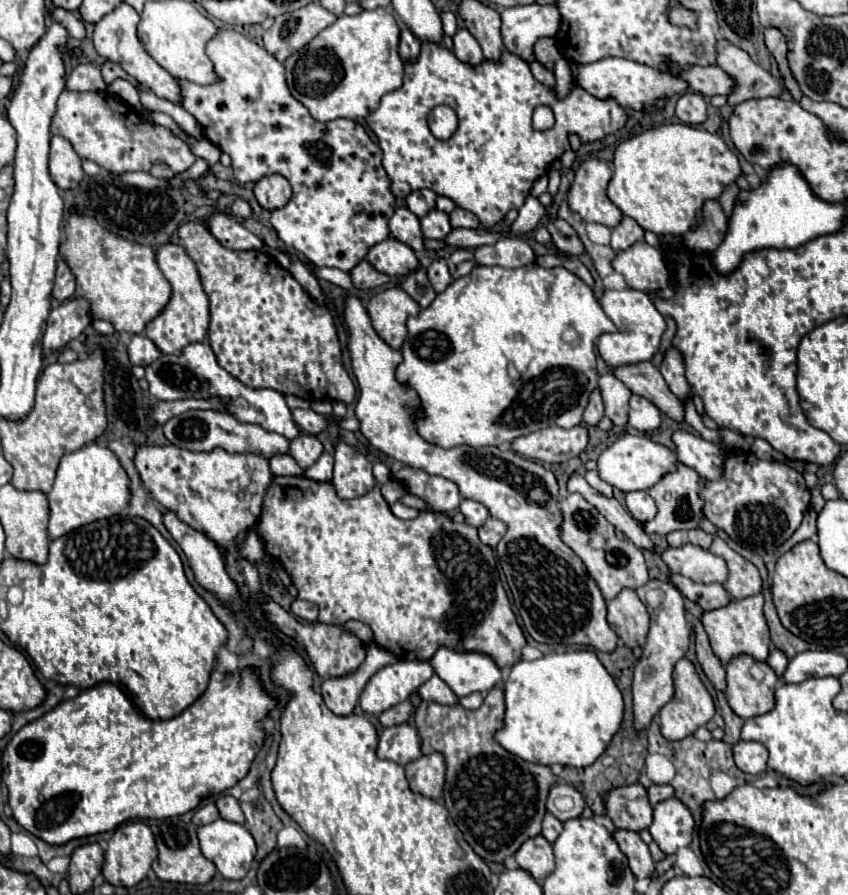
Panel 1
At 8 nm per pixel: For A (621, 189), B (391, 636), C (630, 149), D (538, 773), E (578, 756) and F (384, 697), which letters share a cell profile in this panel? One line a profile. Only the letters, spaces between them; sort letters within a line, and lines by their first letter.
A C
B
D
E
F

